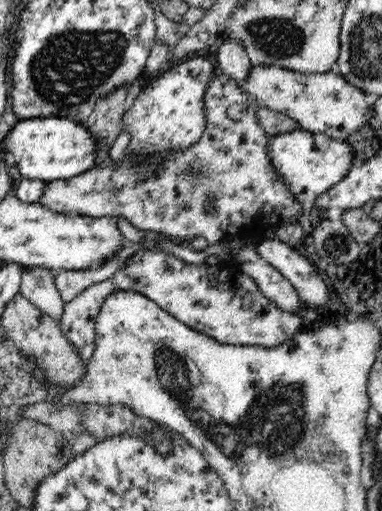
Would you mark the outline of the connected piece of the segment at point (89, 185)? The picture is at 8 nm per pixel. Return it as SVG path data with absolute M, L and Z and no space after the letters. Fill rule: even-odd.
M218 72L213 78L211 84L208 86L208 89L205 93L205 108L206 108L206 130L202 135L202 138L194 146L190 146L184 149L178 149L177 151L166 152L166 157L163 155L157 156L157 162L154 160L154 155L148 155L148 157L143 157L143 155L134 155L129 151L129 153L124 154L123 157L119 160L113 160L109 158L107 161L104 161L102 165L95 165L94 167L86 170L80 175L71 177L70 179L57 179L51 182L47 182L44 193L40 198L39 203L44 207L50 208L52 211L63 214L80 214L83 216L88 216L91 218L101 218L104 216L114 216L123 218L128 221L130 225L136 227L140 231L154 231L154 233L166 233L168 237L178 237L178 239L186 239L190 243L197 237L204 237L209 244L216 243L220 239L231 240L236 237L236 239L254 239L259 236L266 236L267 231L274 227L279 227L286 224L295 224L295 223L305 223L307 217L306 212L304 211L303 205L296 201L294 194L290 191L287 183L281 178L281 175L275 170L273 163L271 162L269 156L269 145L270 138L262 130L262 127L259 126L257 120L257 110L259 108L259 102L254 99L249 93L244 91L235 79L225 75L221 72ZM234 103L243 103L250 110L250 123L246 121L234 122L226 116L226 111L230 105ZM214 198L214 203L209 205L209 199Z

